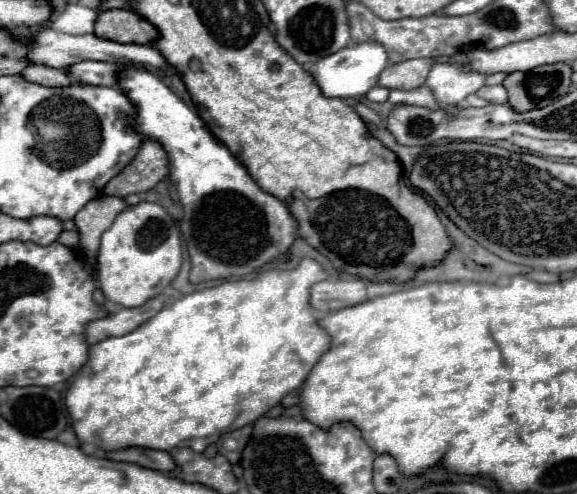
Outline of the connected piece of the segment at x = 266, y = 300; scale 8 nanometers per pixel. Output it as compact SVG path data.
M303 257L295 269L269 269L261 271L255 279L239 279L239 281L225 281L217 287L207 287L203 291L187 293L185 297L177 299L173 305L161 309L155 317L151 317L147 323L139 325L135 331L121 335L121 337L109 337L89 349L89 361L83 365L79 375L73 379L71 387L65 395L65 405L73 419L73 429L77 433L79 443L95 443L103 451L111 451L117 447L153 447L161 451L171 451L173 447L191 447L193 451L201 453L209 443L215 443L225 429L239 429L261 415L265 415L269 409L273 409L287 393L299 389L303 381L307 379L309 371L315 367L315 363L321 359L321 355L329 349L331 339L325 333L325 329L319 325L319 319L309 303L311 287L323 279L329 279L329 273L323 269L323 265L311 257Z

